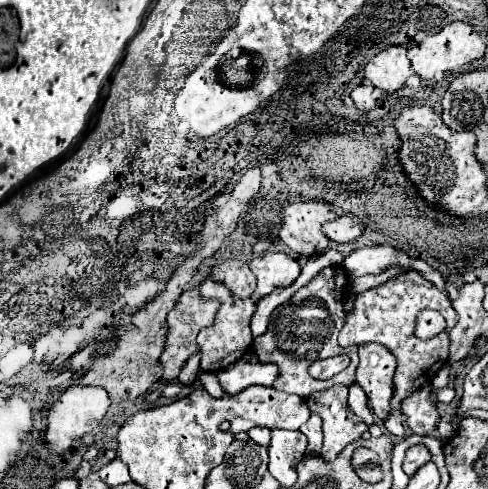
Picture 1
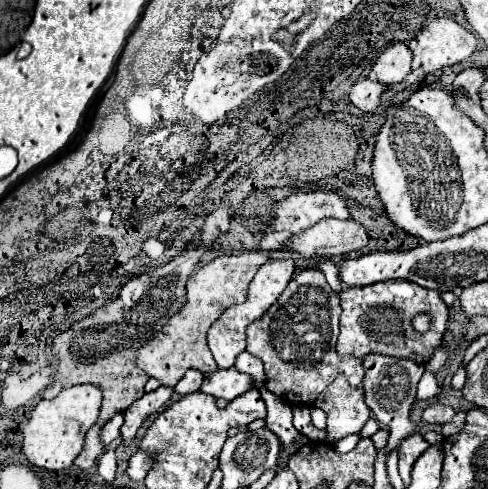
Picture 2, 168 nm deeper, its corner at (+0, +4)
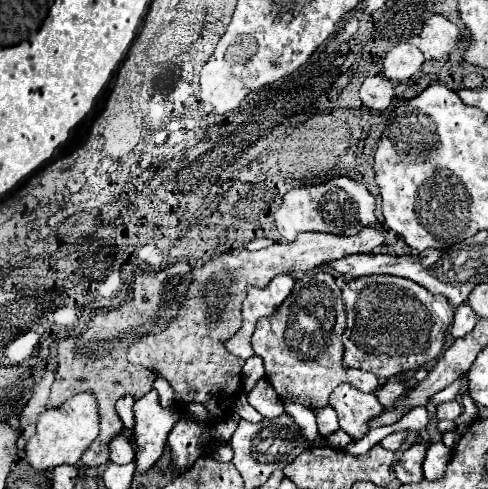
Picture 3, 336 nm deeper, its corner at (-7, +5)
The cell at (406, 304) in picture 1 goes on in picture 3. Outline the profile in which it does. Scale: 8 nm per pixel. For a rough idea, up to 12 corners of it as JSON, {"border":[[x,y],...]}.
{"border":[[346,280],[342,364],[378,378],[438,358],[444,296]]}

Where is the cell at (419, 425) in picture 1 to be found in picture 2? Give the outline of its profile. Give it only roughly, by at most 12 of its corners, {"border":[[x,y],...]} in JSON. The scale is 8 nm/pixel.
{"border":[[431,404],[423,409],[423,421],[447,423],[455,415],[453,407]]}

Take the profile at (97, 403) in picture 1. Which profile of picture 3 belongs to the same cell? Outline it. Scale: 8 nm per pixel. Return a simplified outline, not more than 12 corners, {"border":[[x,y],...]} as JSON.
{"border":[[96,398],[44,410],[26,442],[38,470],[76,464],[100,432]]}

